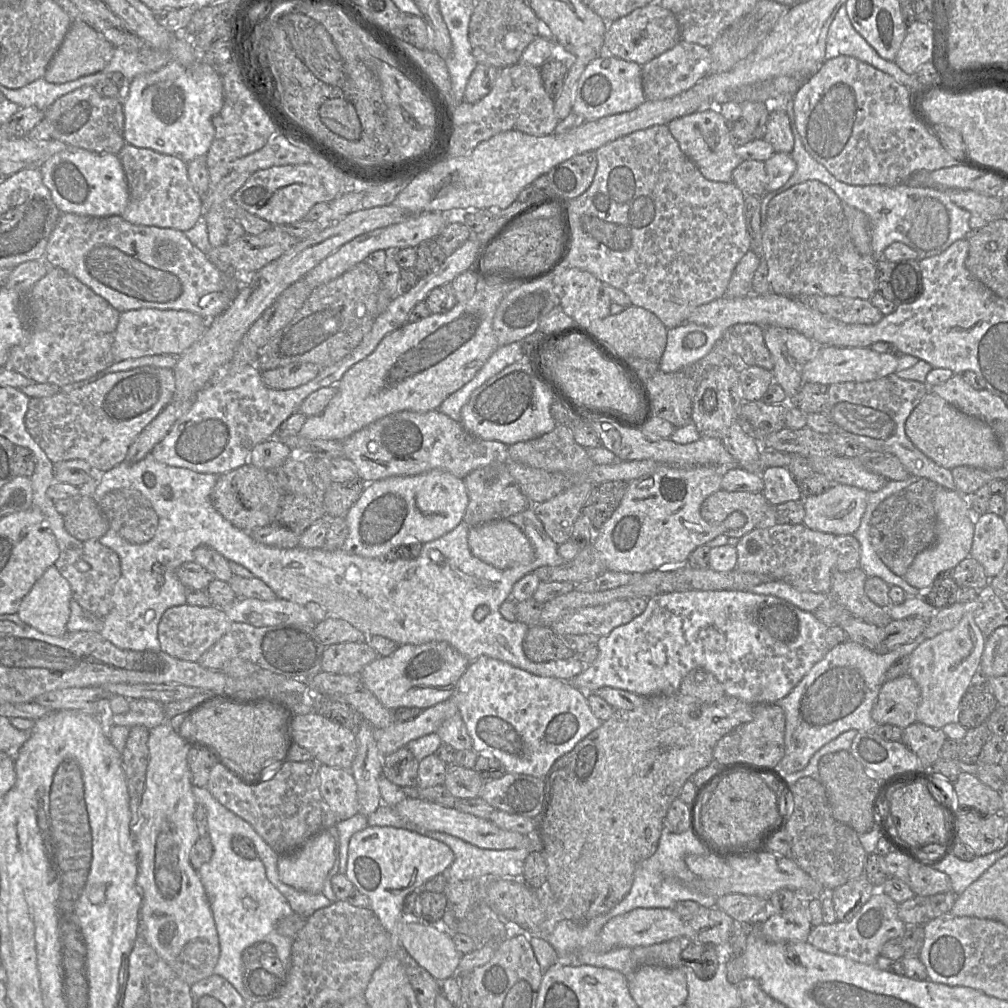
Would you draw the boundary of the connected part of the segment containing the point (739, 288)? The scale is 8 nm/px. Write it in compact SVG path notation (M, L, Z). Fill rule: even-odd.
M750 249L735 267L725 296L729 298L745 297L752 294L752 281L762 258Z

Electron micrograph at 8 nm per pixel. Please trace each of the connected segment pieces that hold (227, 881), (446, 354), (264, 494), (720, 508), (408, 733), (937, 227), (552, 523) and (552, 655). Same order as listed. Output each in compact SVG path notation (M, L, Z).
M217 832L217 855L212 854L211 859L204 863L197 871L210 903L219 938L220 953L213 972L226 979L242 996L246 1004L249 1005L253 1003L248 1002L249 996L243 984L244 963L242 961L242 952L248 946L262 941L271 943L276 949L278 958L284 965L287 975L291 966L291 951L294 939L279 934L276 930L276 925L281 918L292 914L294 911L282 893L268 880L264 864L255 850L253 842L249 839L245 840L248 840L248 842L237 842L238 846L242 846L242 849L237 851L235 848L235 855L225 852L222 853L221 841L219 840Z
M479 280L471 299L457 303L451 310L428 317L387 334L376 348L364 359L350 367L336 385L337 391L323 412L306 418L300 436L307 439L343 441L363 427L400 411L424 413L439 409L452 393L468 383L500 347L493 330L493 318L504 296L517 285L499 280Z
M250 463L220 475L210 495L214 508L235 527L250 531L275 522L284 495L274 471Z
M719 490L709 495L701 504L700 514L710 524L721 524L734 512L740 512L746 517L746 523L737 529L725 533L727 537L740 539L753 531L758 523L767 515L772 505L762 493L729 492Z
M453 699L440 702L423 709L421 713L410 720L393 722L386 728L375 728L374 739L383 756L387 756L415 739L427 734L436 733L441 724L457 715L458 707Z
M793 99L786 100L783 107L790 118L794 135L794 147L790 153L797 168L790 179L777 191L784 192L793 185L808 180L818 180L830 187L843 204L862 211L871 227L872 255L878 261L884 250L893 242L902 242L918 254L918 261L944 252L950 245L965 239L971 233L970 212L955 205L938 187L910 187L906 183L894 186L854 186L838 181L822 164L817 162L805 149L795 125Z
M557 424L552 431L540 437L509 445L508 458L548 472L559 472L567 477L569 480L567 489L548 501L536 504L532 510L543 524L546 533L557 545L569 541L573 525L581 515L583 505L594 487L590 472L596 464L588 456L586 448L577 444L567 424Z
M544 625L529 627L522 646L525 655L534 662L568 659L575 654L552 628Z

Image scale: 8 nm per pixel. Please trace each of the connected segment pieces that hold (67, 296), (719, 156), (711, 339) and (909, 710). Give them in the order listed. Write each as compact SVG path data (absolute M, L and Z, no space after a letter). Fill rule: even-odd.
M50 267L47 274L26 292L29 310L28 337L14 346L6 367L34 380L64 386L87 380L115 363L112 345L120 312L76 277L61 268Z
M717 106L705 107L692 114L674 119L667 125L682 152L707 180L732 182L733 171L742 159L736 154L736 145L730 134L730 124L724 119Z
M690 322L668 329L665 350L658 361L660 370L670 373L685 369L706 356L715 343L724 337L725 330L721 327L706 327ZM695 333L703 333L706 342L698 347L688 347L697 343L696 339L692 339Z
M905 674L885 681L874 702L871 716L879 724L906 728L917 721L921 692L915 680Z

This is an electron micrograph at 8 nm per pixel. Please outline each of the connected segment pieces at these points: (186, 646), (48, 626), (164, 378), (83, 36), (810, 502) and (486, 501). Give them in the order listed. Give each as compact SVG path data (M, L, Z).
M183 604L167 609L158 624L161 651L181 660L197 662L230 628L232 621L219 607Z
M55 565L50 566L22 600L17 614L30 627L51 636L67 633L72 590Z
M146 365L112 372L69 392L30 398L25 425L54 464L81 459L98 472L105 472L125 460L133 441L174 393L174 369Z
M73 19L61 46L47 67L44 79L51 83L62 84L82 76L100 72L108 63L114 48L115 47L92 26L83 20Z
M834 483L821 494L810 495L804 500L805 517L803 523L812 530L835 535L853 535L860 526L866 510L868 492L845 484Z
M493 462L473 470L464 478L464 482L468 493L468 504L463 521L470 527L507 519L509 516L532 507L529 499L522 493L519 485L511 476L505 462Z

